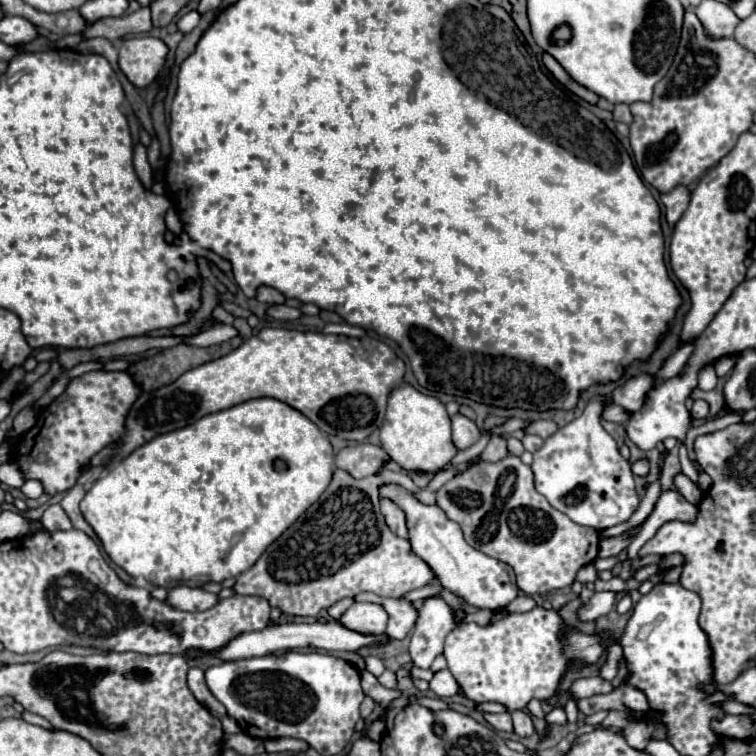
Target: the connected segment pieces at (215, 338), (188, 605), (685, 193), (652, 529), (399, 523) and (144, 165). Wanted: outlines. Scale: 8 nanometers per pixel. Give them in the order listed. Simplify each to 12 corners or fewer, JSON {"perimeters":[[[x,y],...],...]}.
{"perimeters":[[[216,323],[206,331],[185,337],[182,343],[209,347],[238,334],[233,325]],[[177,585],[165,603],[181,611],[205,611],[217,595]],[[689,189],[663,193],[667,221],[675,225],[689,205]],[[667,489],[633,537],[619,577],[629,579],[629,563],[657,529],[673,519],[693,521],[695,505]],[[383,499],[383,513],[389,529],[405,539],[405,515],[395,503]],[[135,147],[133,163],[139,179],[151,189],[153,171],[147,149]]]}

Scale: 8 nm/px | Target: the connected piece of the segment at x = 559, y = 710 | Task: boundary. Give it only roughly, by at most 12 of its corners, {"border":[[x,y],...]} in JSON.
{"border":[[553,707],[545,717],[548,724],[564,725],[562,707]]}

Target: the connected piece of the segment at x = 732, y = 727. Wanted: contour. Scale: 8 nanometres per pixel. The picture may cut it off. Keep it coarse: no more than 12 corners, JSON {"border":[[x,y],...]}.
{"border":[[725,715],[711,723],[719,735],[749,739],[753,721],[745,715]]}

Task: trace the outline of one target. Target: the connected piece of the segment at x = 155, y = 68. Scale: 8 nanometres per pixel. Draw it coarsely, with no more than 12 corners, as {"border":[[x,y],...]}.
{"border":[[157,37],[119,47],[119,67],[145,89],[165,67],[169,47]]}

